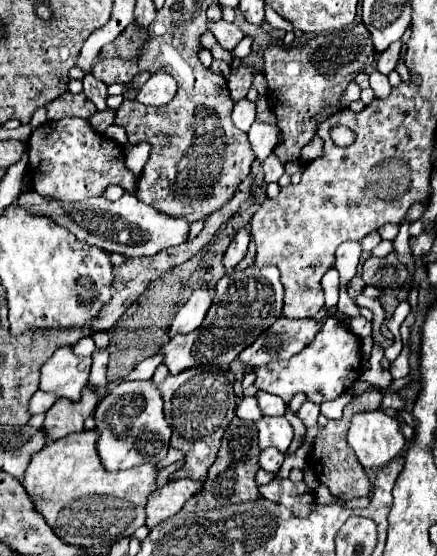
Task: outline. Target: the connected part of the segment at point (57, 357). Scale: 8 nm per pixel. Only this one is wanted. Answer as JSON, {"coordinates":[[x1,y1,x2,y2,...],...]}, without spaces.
{"coordinates":[[60,346,42,366,40,388,72,400,80,400,80,392,90,376,90,366,90,356,82,358,76,356,70,346]]}

